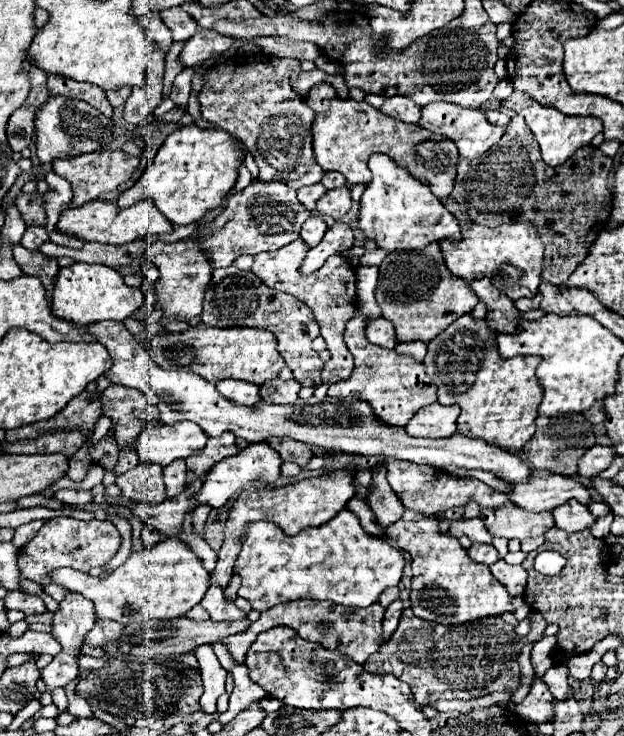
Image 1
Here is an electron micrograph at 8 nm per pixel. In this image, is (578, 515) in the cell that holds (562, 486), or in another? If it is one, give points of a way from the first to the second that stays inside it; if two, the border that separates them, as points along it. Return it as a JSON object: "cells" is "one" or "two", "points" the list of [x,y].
{"cells":"two","points":[[552,511],[557,506],[565,505],[565,502],[572,499],[581,502],[582,505],[588,505]]}

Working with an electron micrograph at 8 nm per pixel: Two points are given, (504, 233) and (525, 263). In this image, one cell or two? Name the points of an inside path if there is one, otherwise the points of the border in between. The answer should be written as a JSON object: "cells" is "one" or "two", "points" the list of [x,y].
{"cells":"one","points":[[514,249]]}

